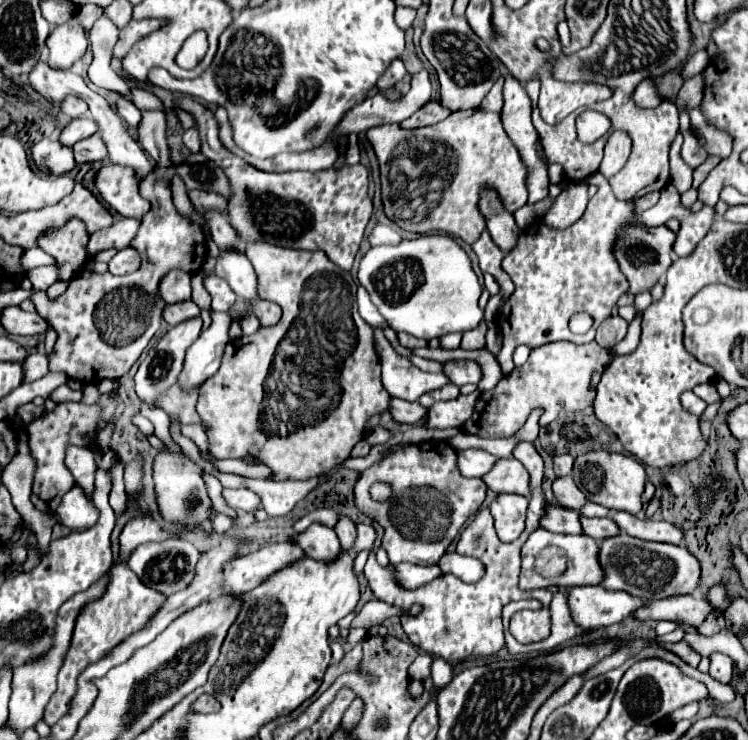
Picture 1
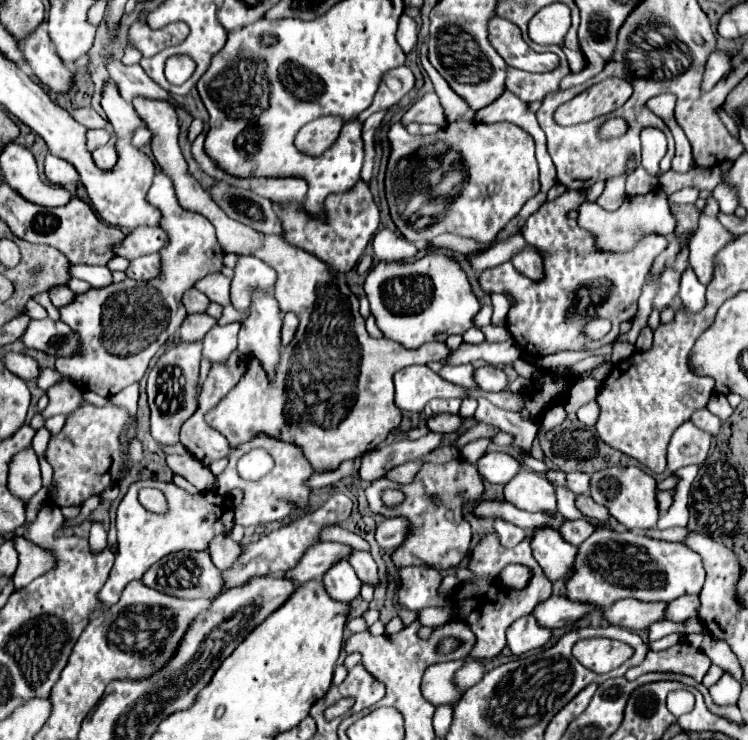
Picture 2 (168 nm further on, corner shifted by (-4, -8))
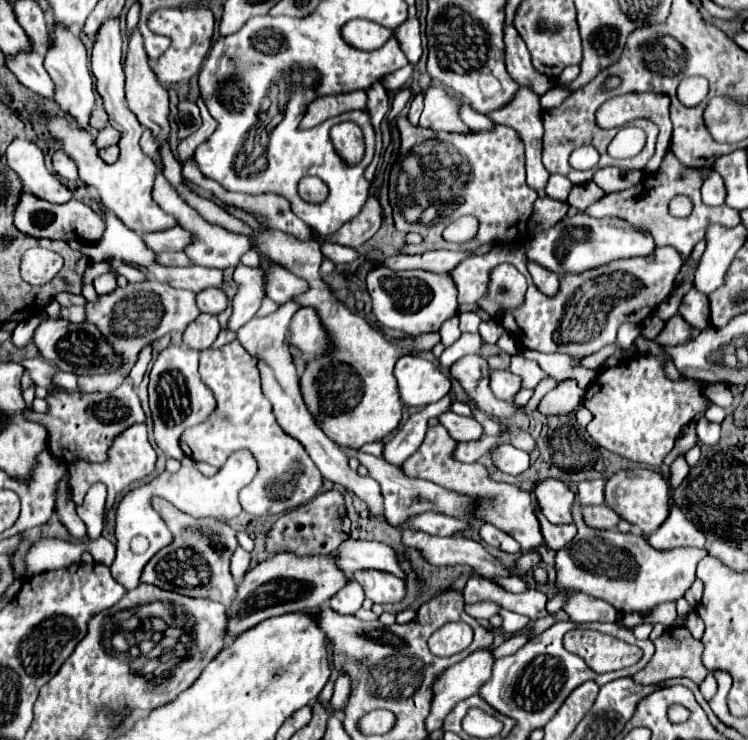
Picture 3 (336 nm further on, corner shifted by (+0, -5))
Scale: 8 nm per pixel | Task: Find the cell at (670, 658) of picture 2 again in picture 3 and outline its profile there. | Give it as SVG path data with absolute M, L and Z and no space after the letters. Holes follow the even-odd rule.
M672 627L672 629L668 629L662 637L658 637L654 641L654 645L656 645L656 653L654 653L652 661L642 671L638 671L634 675L636 683L650 685L650 683L660 683L660 681L672 679L672 677L688 677L688 679L692 679L698 685L702 683L702 679L708 673L708 669L702 663L704 645L702 645L702 641L696 641L686 627Z

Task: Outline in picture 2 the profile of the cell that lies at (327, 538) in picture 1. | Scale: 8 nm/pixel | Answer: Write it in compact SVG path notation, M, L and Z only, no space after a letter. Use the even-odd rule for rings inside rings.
M340 560L338 564L334 564L324 576L324 588L330 594L330 598L344 602L344 604L350 604L352 600L358 598L360 586L362 584L354 568L346 560Z

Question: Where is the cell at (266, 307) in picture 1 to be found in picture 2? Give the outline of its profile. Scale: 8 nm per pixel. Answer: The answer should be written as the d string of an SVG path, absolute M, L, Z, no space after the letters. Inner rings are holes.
M288 312L284 316L284 326L282 326L282 346L288 346L292 342L296 328L298 328L298 316L294 312Z

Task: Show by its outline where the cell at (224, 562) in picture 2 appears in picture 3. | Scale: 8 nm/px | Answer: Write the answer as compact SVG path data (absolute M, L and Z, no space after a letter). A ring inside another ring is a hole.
M238 547L230 557L230 573L232 573L234 581L242 581L244 573L248 571L248 563L250 563L250 553L244 551L242 547Z

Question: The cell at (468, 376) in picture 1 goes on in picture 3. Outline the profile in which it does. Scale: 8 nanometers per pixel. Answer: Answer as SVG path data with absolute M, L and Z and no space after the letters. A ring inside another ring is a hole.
M494 369L494 371L490 371L490 389L496 397L500 397L504 401L512 401L514 395L522 389L520 387L520 377L516 377L510 371Z

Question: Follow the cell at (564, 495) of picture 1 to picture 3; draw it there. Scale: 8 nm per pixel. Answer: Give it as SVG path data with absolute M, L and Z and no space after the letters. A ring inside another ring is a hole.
M586 505L582 507L584 521L594 529L614 529L620 517L608 505Z

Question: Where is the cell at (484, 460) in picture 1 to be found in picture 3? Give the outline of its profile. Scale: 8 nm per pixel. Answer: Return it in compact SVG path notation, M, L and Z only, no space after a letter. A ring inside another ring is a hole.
M502 443L496 449L492 449L492 461L502 473L508 475L520 475L530 467L528 453L512 447L510 443Z

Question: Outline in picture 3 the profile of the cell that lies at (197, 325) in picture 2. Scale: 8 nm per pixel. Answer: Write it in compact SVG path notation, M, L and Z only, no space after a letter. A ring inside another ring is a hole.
M200 313L184 331L182 339L184 339L184 345L192 347L192 349L198 349L198 351L204 351L208 349L218 333L220 333L220 323L216 319L216 315L210 315L210 313Z

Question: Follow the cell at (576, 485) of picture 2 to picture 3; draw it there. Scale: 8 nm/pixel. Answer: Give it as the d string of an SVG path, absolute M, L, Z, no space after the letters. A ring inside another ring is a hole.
M592 479L578 483L578 497L582 505L602 505L604 503L604 481Z

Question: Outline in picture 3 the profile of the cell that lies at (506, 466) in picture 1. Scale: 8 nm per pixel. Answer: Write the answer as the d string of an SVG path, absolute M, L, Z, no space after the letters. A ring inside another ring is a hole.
M542 479L534 485L532 495L538 501L540 513L550 523L572 523L570 505L574 495L568 491L568 487L558 479Z

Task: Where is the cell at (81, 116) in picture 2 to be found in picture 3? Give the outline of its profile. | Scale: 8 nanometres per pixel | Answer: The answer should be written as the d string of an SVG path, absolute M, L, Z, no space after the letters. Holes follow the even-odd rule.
M94 107L92 115L90 115L90 127L94 127L94 129L102 129L106 123L108 123L108 117L106 117L104 109L102 109L102 107Z

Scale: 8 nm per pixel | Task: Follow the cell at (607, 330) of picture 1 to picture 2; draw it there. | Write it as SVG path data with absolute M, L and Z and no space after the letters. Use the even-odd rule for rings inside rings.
M620 342L620 344L614 344L614 352L612 352L612 356L610 356L610 360L614 362L614 364L618 364L618 362L622 362L622 360L626 360L632 352L634 352L636 348L632 346L632 344L628 344L628 342Z

